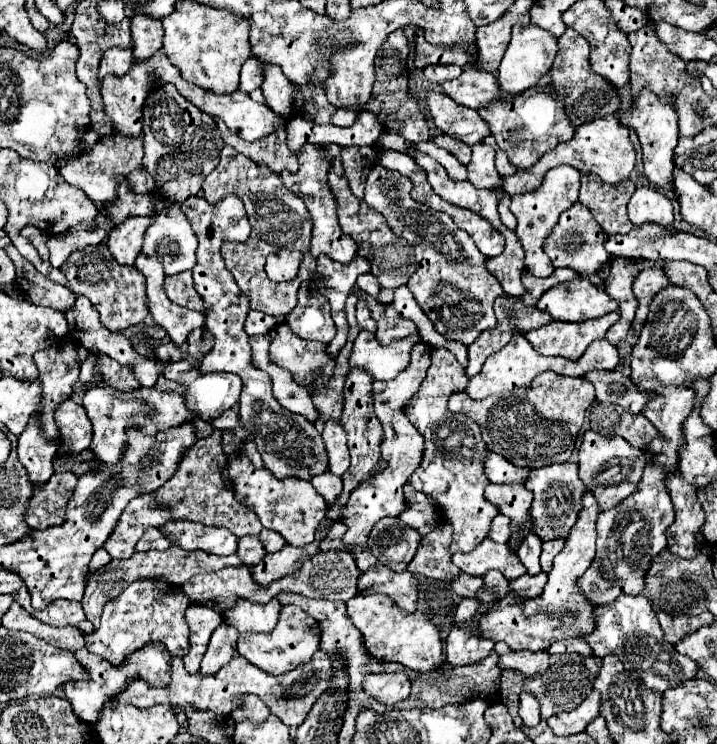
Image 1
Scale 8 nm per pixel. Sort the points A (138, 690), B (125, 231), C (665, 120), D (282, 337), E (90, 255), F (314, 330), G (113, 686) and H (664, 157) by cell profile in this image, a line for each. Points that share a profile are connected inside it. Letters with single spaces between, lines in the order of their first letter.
A
B
C H
D
E
F
G

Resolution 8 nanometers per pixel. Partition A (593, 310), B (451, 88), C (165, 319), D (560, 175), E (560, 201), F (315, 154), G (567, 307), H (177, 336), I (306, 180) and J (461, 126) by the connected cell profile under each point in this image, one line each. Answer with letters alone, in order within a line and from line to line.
A G
B
C H
D E
F I
J

